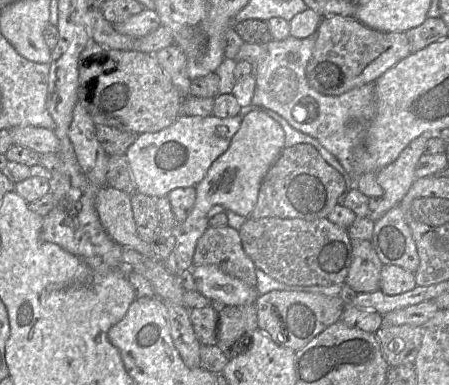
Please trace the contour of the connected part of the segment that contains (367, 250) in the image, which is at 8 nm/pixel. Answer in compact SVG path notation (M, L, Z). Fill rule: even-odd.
M351 239L352 262L345 279L356 294L380 290L381 269L383 267L369 240Z

